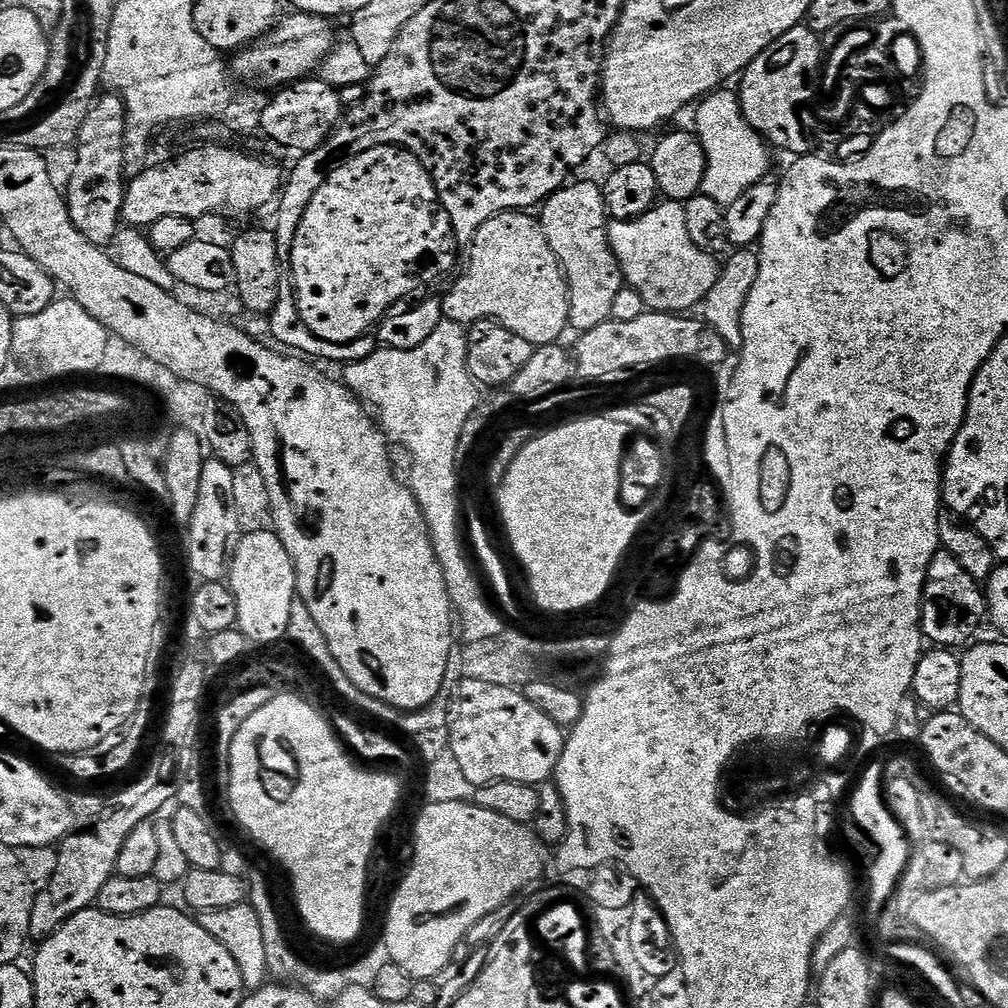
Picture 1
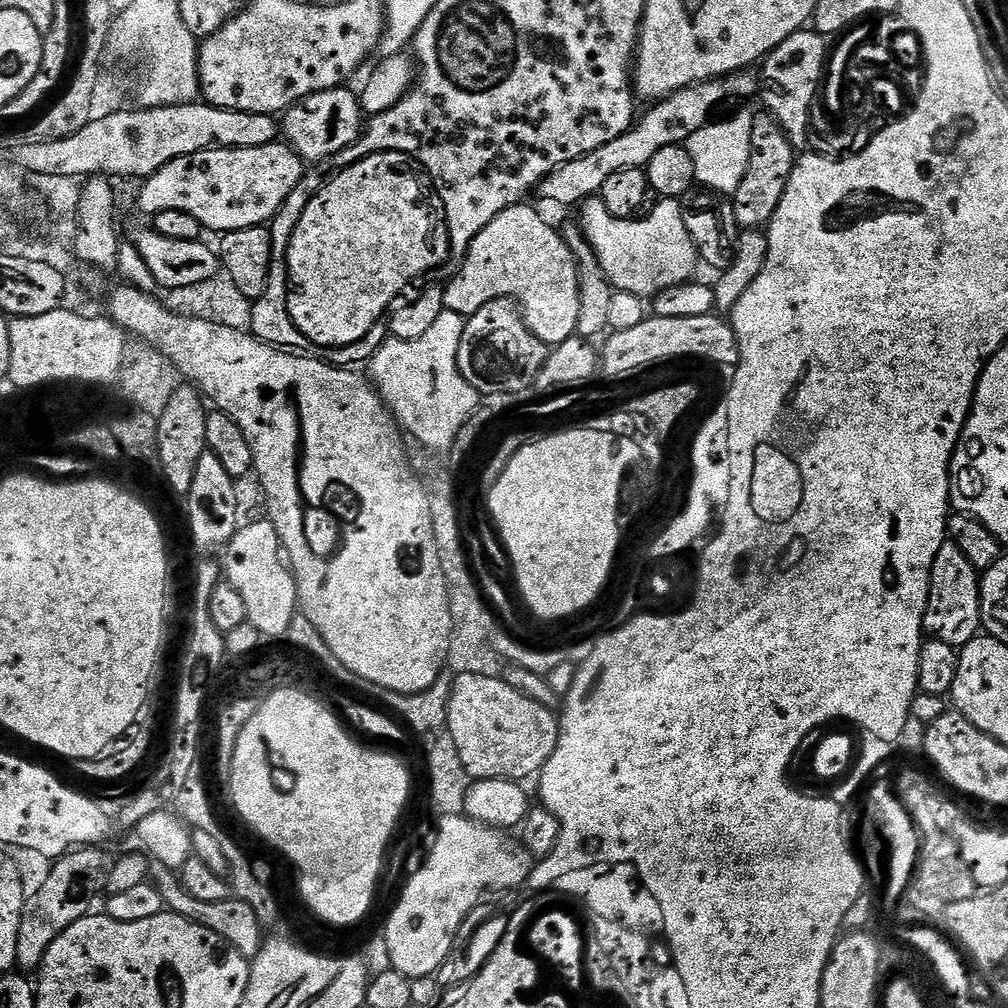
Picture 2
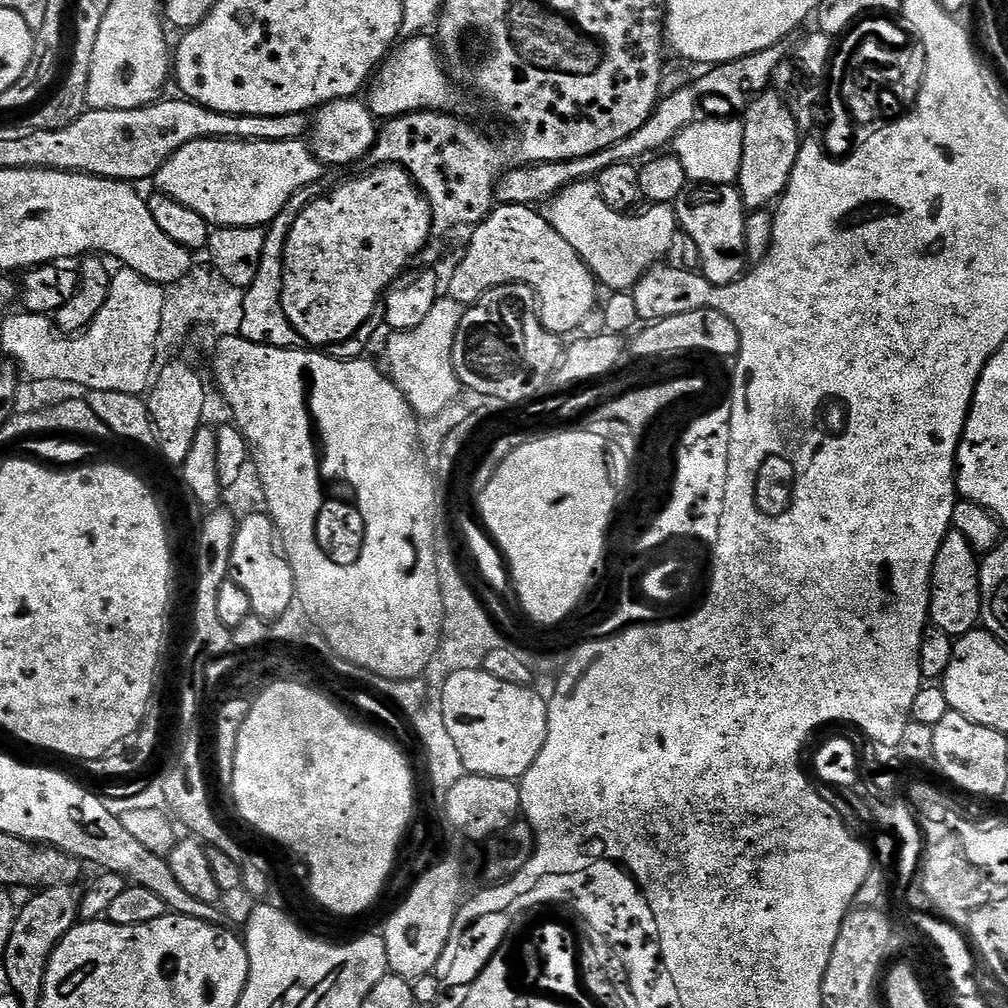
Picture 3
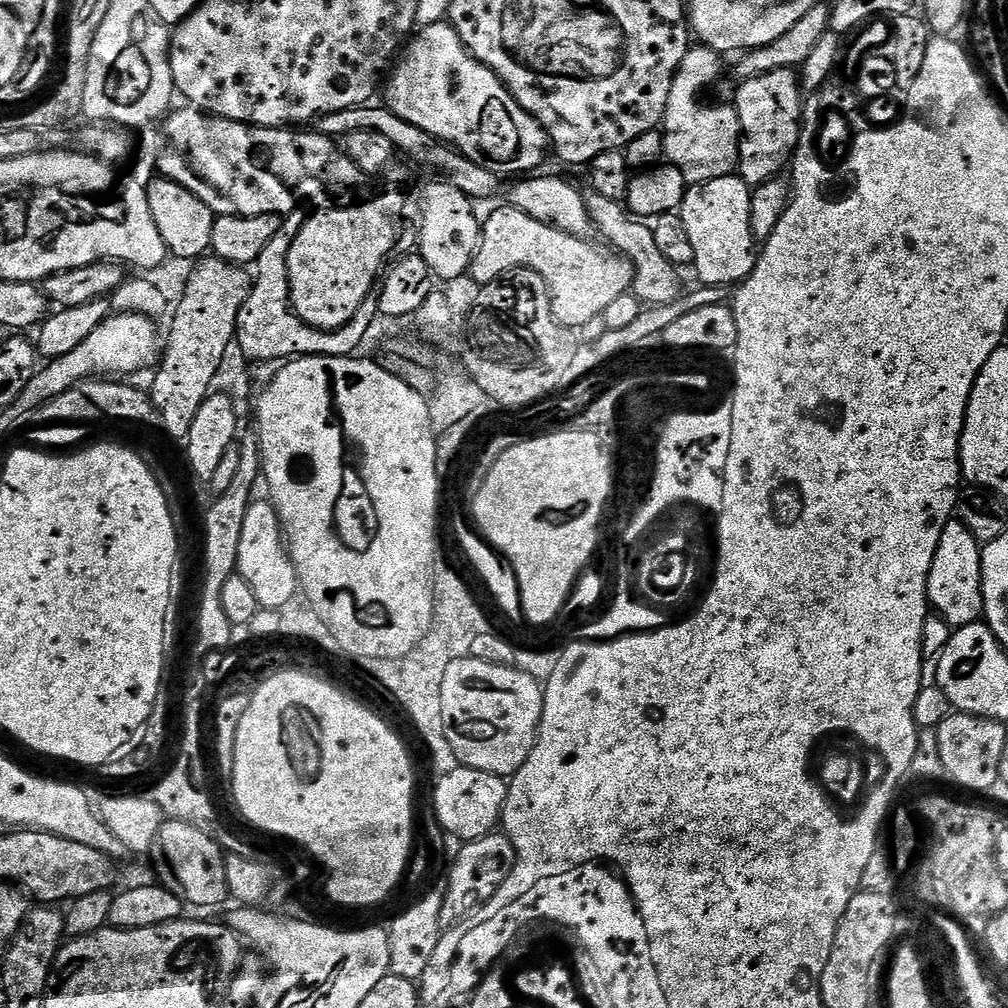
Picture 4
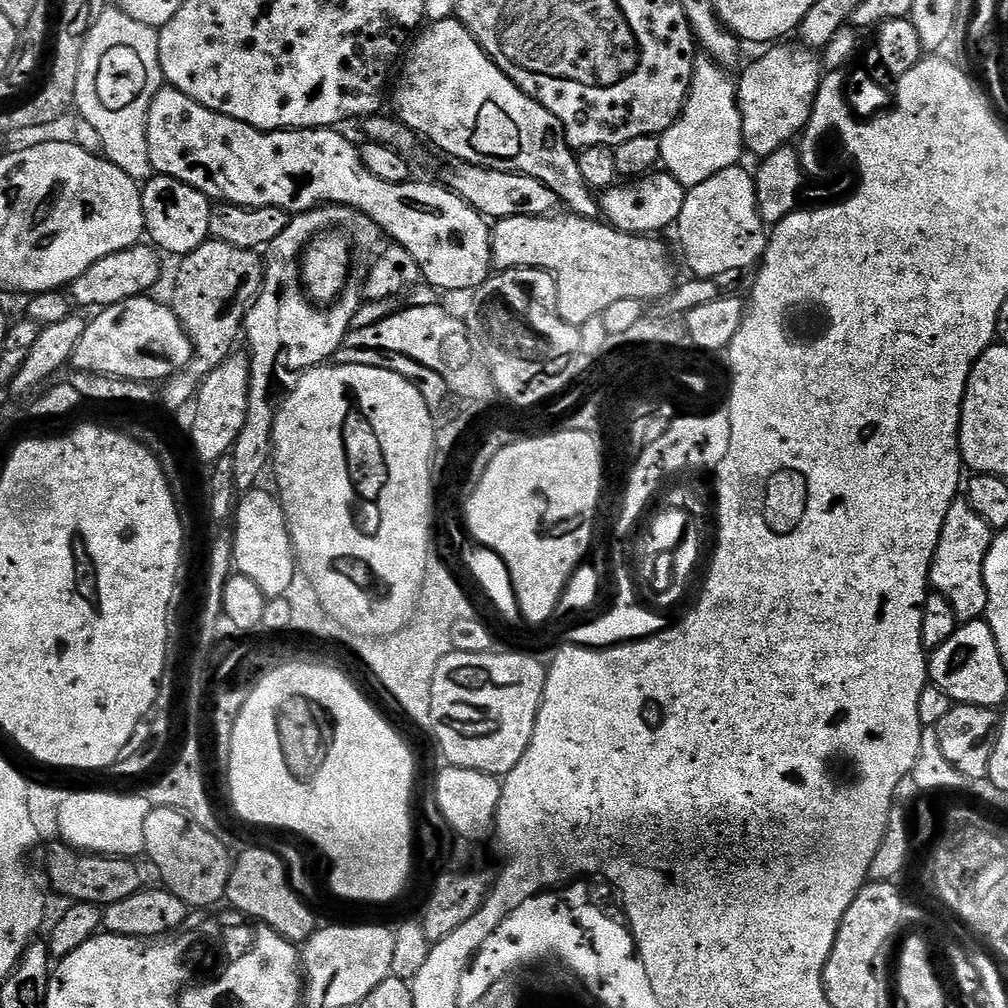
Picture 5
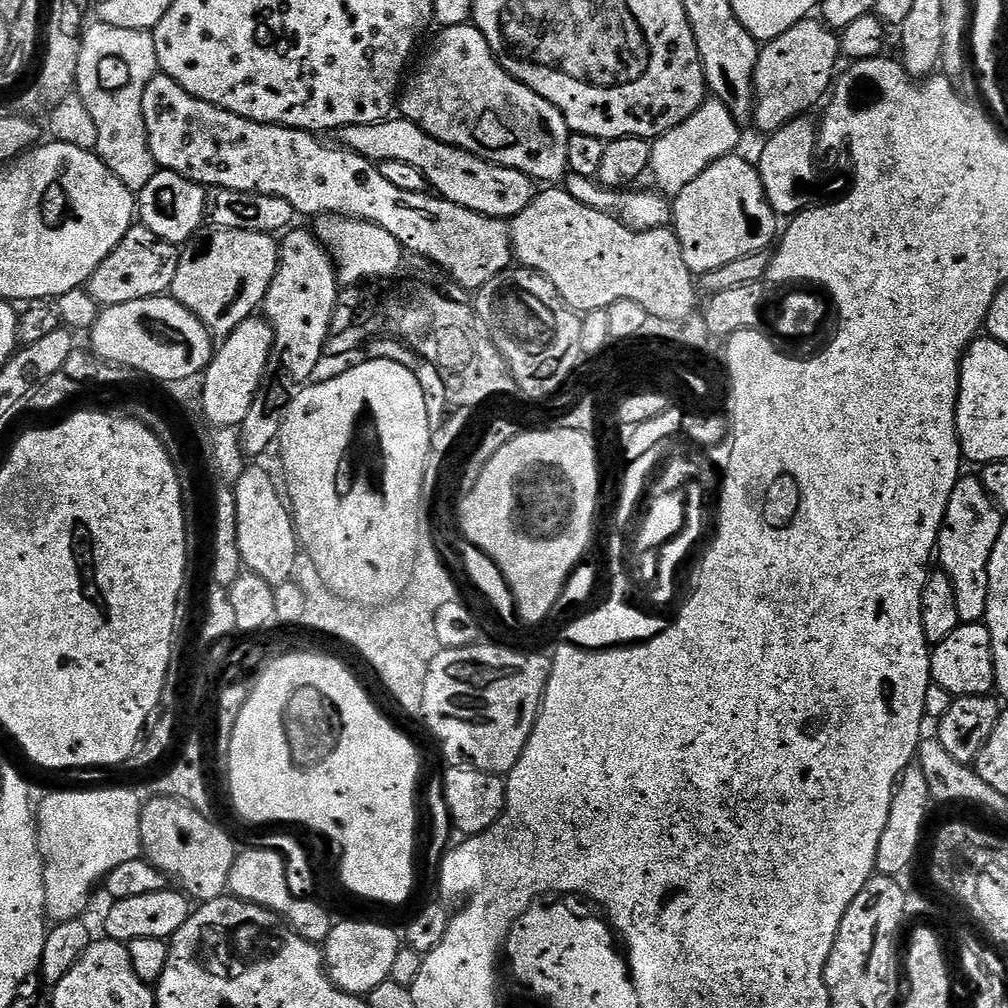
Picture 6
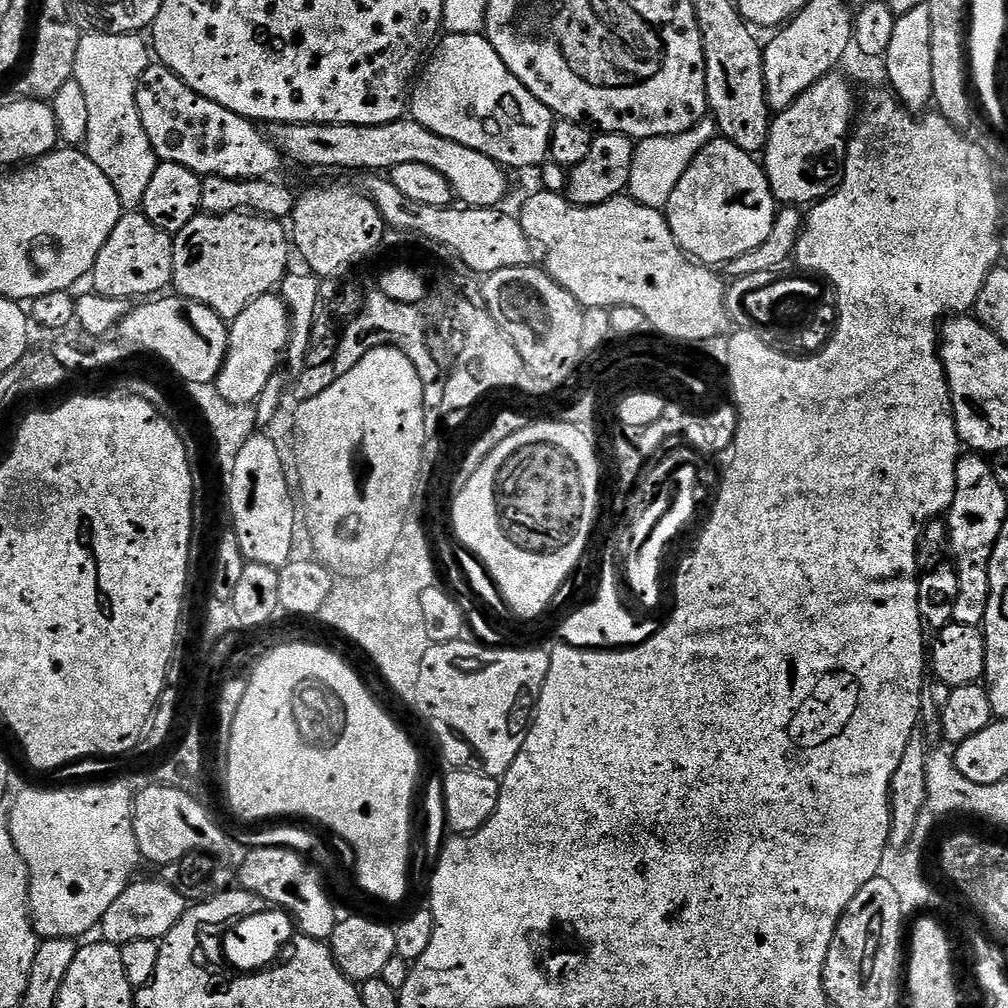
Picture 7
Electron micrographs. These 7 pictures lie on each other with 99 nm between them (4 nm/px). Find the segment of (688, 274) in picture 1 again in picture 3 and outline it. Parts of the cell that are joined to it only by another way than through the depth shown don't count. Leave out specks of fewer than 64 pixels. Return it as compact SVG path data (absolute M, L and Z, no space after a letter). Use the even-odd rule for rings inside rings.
M595 179L579 180L566 186L546 204L550 226L574 246L601 285L612 292L631 290L650 269L665 259L678 236L676 209L670 204L645 207L641 216L625 214L606 206Z

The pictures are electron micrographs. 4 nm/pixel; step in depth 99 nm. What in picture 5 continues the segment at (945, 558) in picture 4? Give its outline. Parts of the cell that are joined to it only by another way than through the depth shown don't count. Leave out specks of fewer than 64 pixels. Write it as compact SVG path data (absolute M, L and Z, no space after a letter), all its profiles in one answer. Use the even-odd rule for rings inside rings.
M957 498L950 510L946 510L946 522L942 522L942 534L934 550L932 565L928 571L928 582L931 591L950 602L957 621L981 619L988 610L988 591L984 567L988 551L994 539L994 529L975 513L967 499Z

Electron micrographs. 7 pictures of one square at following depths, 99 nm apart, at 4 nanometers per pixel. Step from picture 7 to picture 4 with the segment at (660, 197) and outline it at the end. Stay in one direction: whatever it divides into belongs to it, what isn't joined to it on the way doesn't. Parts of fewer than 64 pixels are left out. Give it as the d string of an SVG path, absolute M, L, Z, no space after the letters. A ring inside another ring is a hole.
M703 46L689 47L686 58L682 58L682 66L674 78L674 86L670 86L670 102L666 106L666 114L662 131L664 133L664 155L667 163L674 165L687 178L689 185L710 182L714 178L731 176L737 171L740 163L740 123L735 107L724 104L700 104L700 95L720 76L721 53Z

